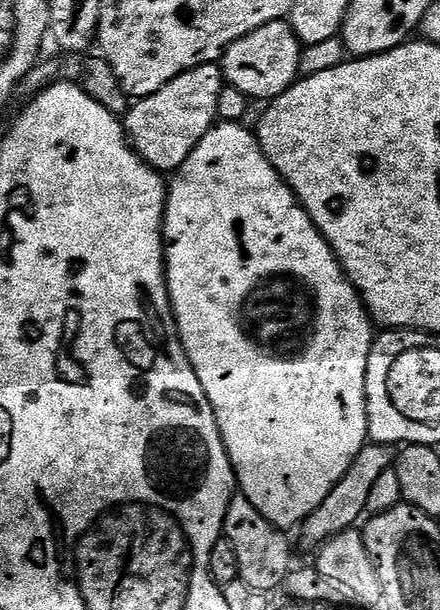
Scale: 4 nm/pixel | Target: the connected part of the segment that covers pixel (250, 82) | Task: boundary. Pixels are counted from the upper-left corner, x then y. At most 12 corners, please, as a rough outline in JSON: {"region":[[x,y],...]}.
{"region":[[287,20],[228,46],[223,79],[252,101],[300,79],[304,45]]}

